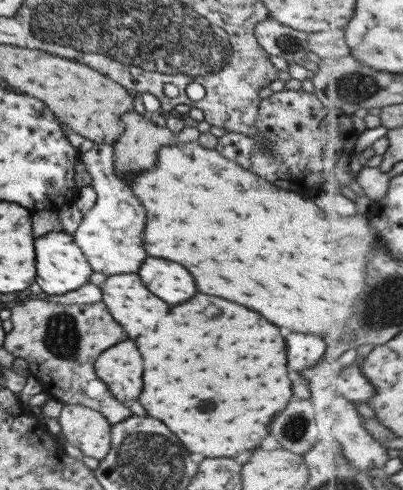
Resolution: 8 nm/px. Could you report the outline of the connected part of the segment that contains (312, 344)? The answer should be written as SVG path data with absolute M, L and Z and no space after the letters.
M290 333L286 337L286 347L290 371L302 371L304 367L312 367L324 354L332 351L326 349L326 343L318 335L308 333Z

